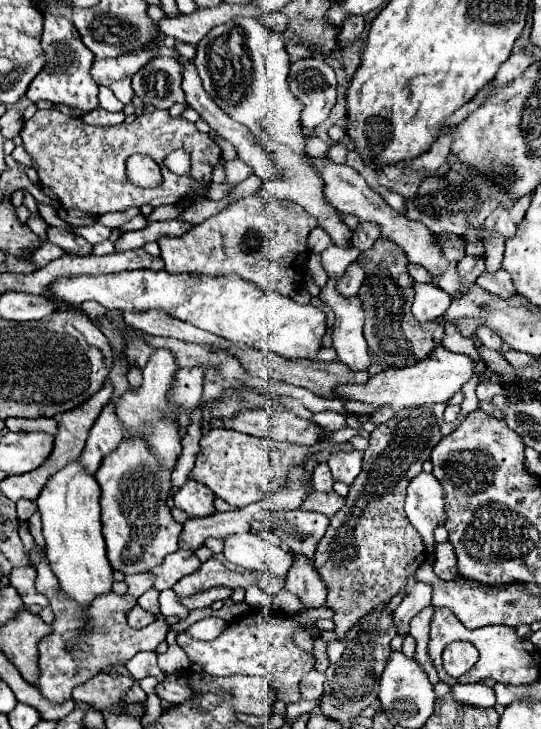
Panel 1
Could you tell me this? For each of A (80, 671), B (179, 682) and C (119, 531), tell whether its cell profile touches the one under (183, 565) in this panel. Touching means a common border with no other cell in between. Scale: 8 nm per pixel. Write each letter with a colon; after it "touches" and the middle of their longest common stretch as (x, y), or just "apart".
A: touches (152, 577)
B: apart
C: touches (164, 557)

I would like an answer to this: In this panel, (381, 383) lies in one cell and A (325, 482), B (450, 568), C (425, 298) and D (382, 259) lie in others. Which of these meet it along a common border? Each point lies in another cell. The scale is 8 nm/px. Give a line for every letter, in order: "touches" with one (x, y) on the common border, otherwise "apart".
A: apart
B: apart
C: apart
D: touches (416, 361)

